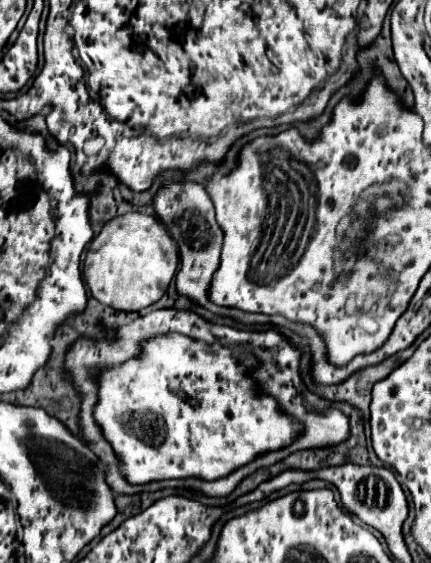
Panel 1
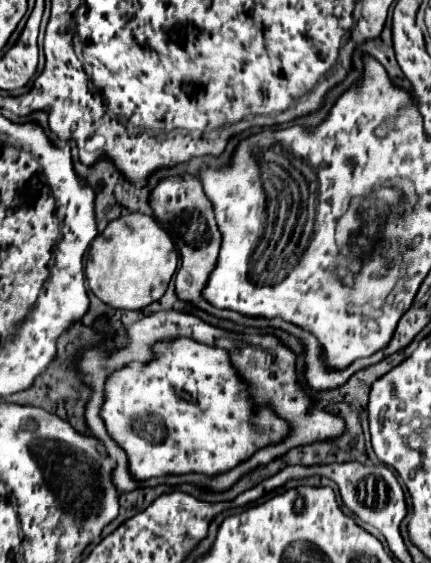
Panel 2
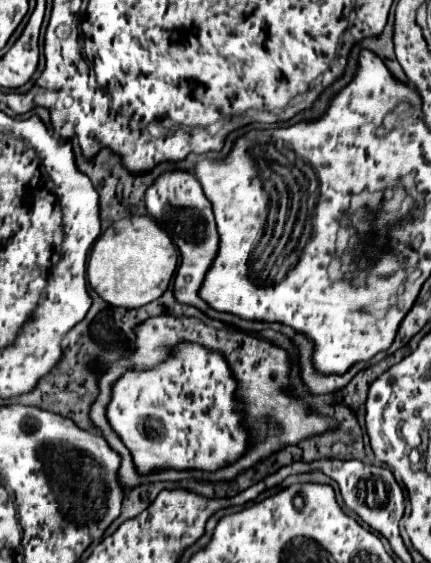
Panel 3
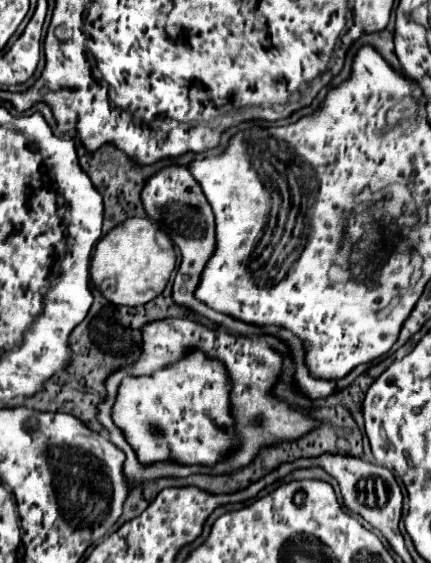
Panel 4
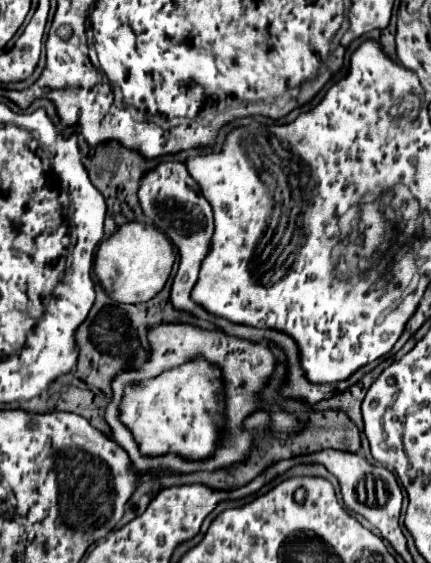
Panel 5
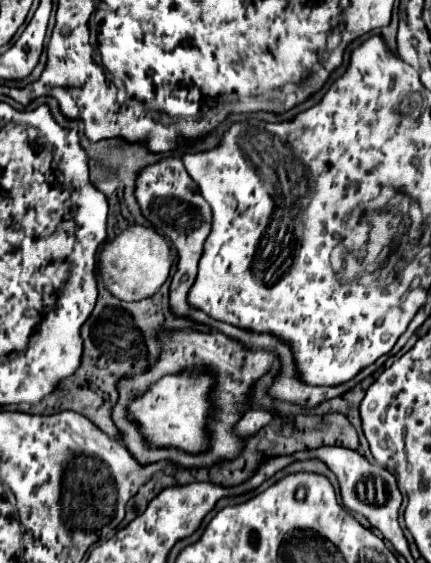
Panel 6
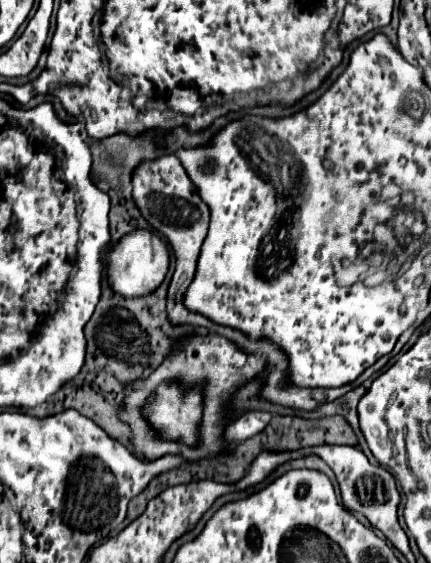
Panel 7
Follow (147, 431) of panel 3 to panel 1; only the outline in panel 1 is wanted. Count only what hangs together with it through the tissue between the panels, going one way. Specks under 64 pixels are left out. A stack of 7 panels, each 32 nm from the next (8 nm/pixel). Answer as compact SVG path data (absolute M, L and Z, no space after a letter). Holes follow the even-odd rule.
M176 332L146 338L140 346L140 356L100 370L96 376L98 402L92 412L104 440L112 446L120 462L120 474L128 484L140 486L158 480L182 478L212 482L246 466L256 456L290 446L298 436L302 436L304 426L300 420L282 412L278 402L264 394L260 384L256 384L252 374L260 362L252 354L240 358L224 346L208 346L202 340Z

